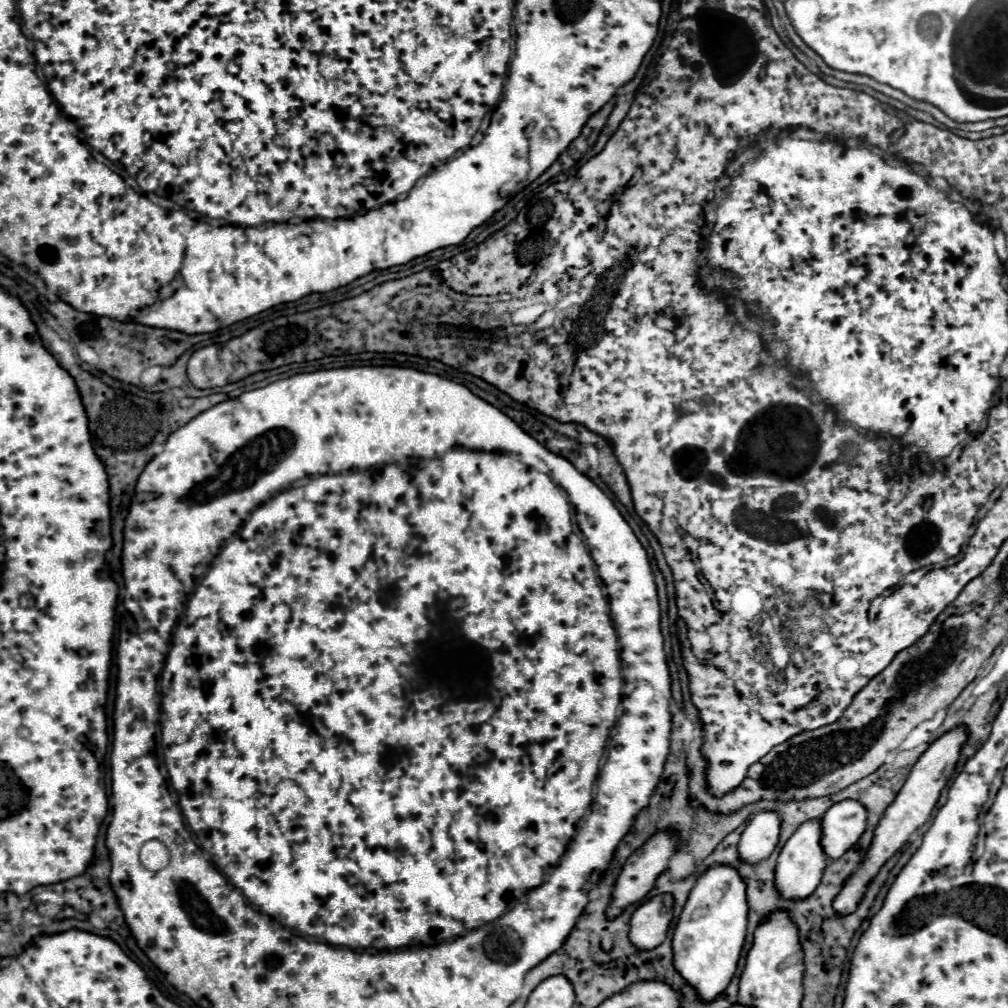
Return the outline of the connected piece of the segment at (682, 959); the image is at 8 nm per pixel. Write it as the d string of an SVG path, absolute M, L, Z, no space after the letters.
M716 865L716 869L700 875L688 895L672 935L674 969L696 991L702 1003L714 1001L736 973L746 937L746 913L746 885L736 869L724 869L724 865Z

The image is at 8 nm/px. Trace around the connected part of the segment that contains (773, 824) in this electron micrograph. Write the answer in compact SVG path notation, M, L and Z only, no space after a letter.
M758 813L742 831L738 841L738 857L750 865L768 859L778 843L778 833L780 817L776 817L776 813Z

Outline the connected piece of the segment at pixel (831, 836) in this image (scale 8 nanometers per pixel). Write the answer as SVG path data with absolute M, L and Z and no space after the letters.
M840 801L820 819L820 845L828 861L840 859L864 833L866 813L858 801Z

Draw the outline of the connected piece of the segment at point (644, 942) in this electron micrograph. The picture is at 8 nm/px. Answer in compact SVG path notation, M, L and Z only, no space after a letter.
M658 895L642 903L630 919L630 943L640 951L658 947L668 933L672 921L672 895Z

